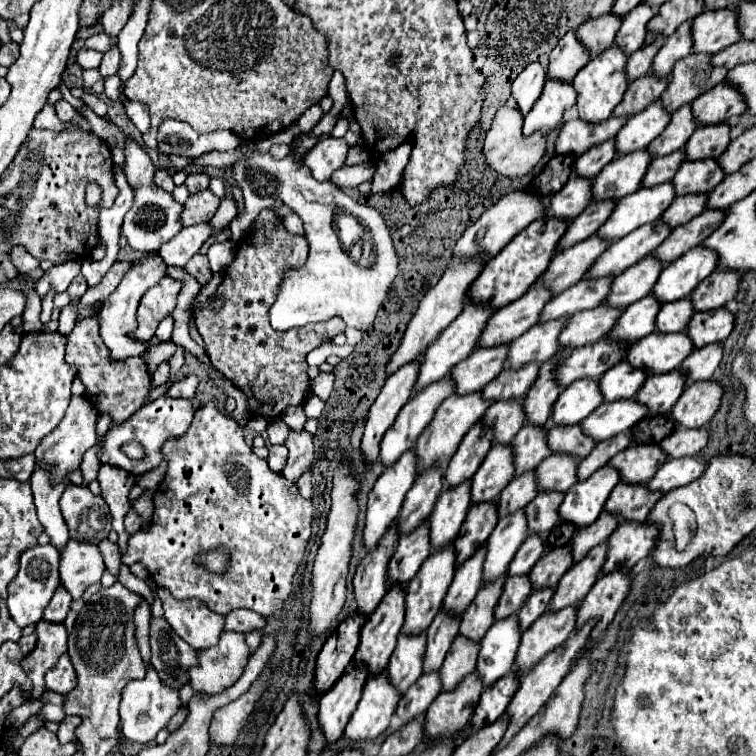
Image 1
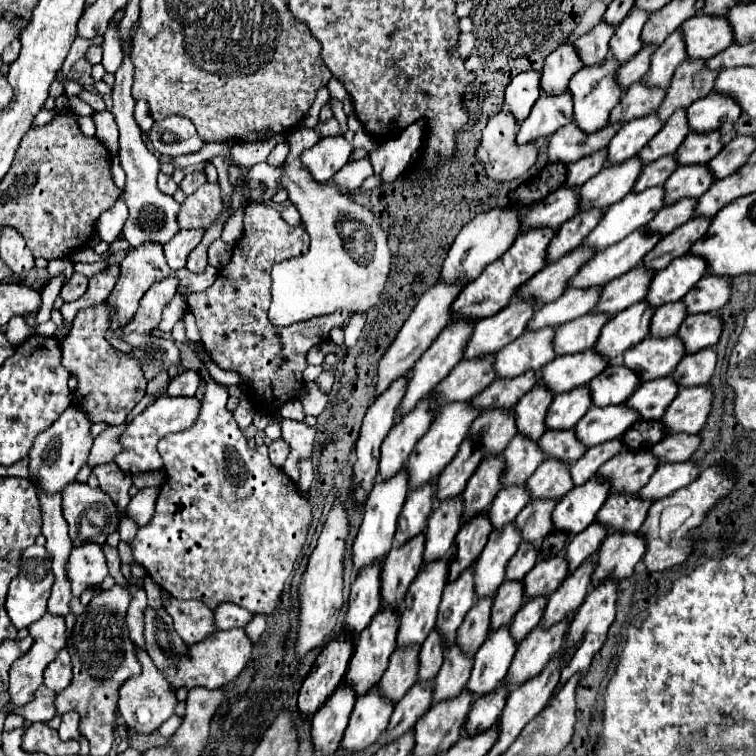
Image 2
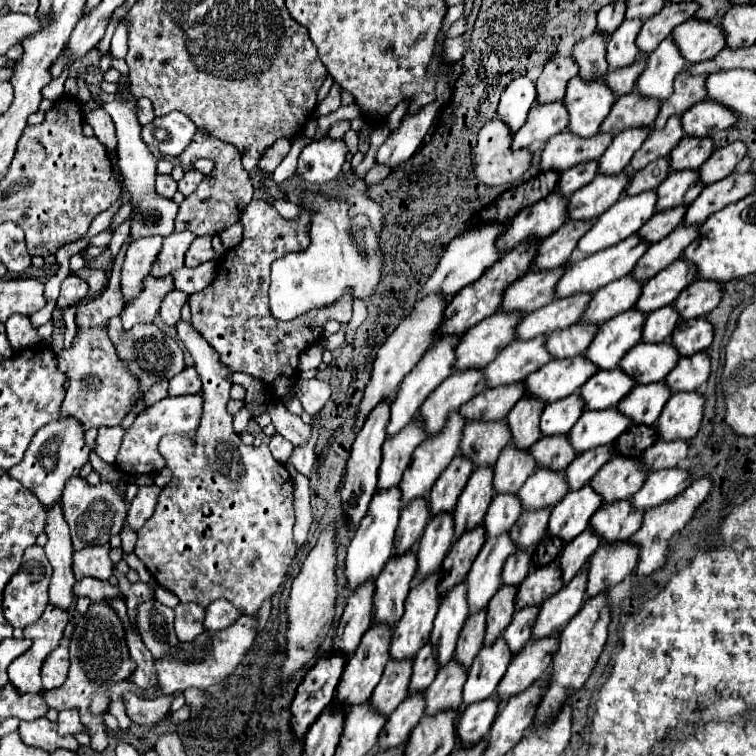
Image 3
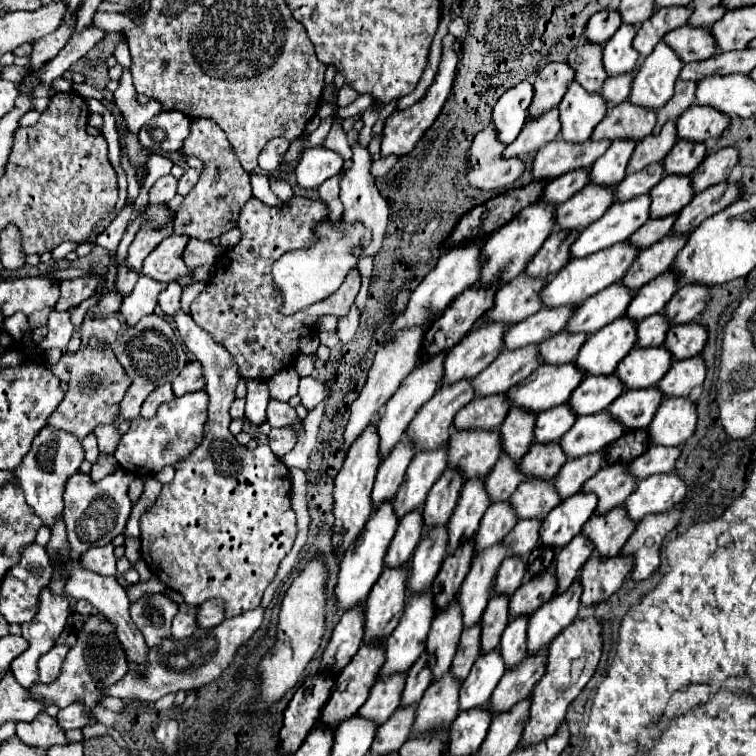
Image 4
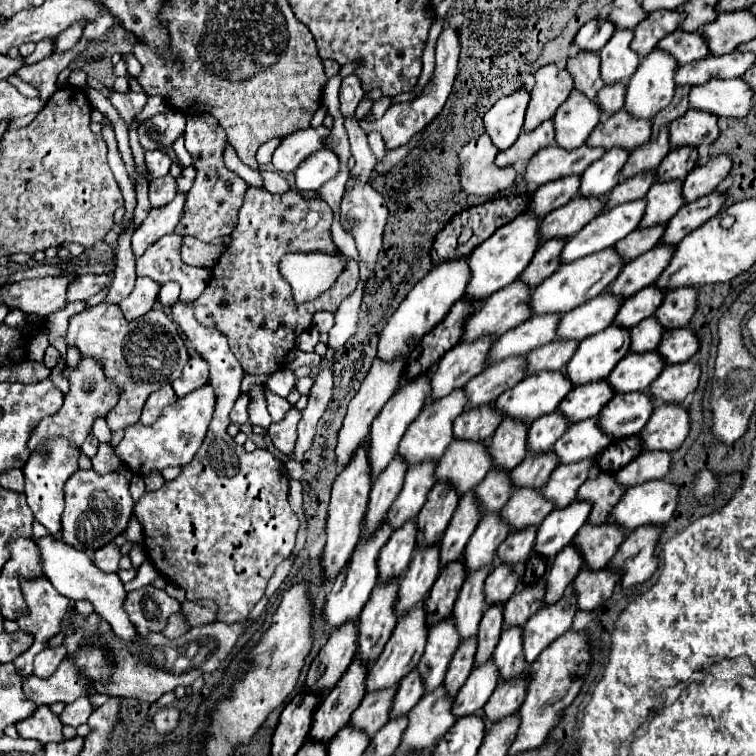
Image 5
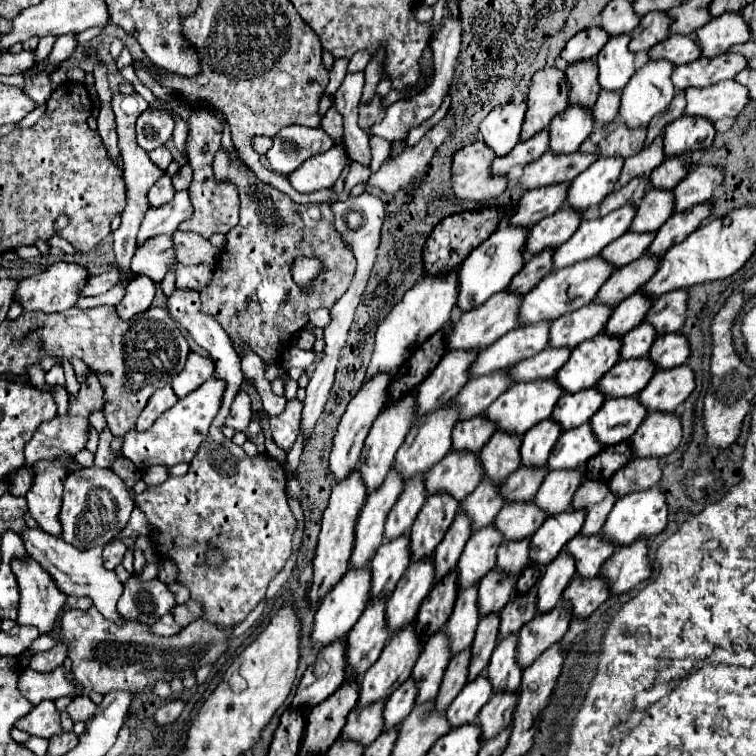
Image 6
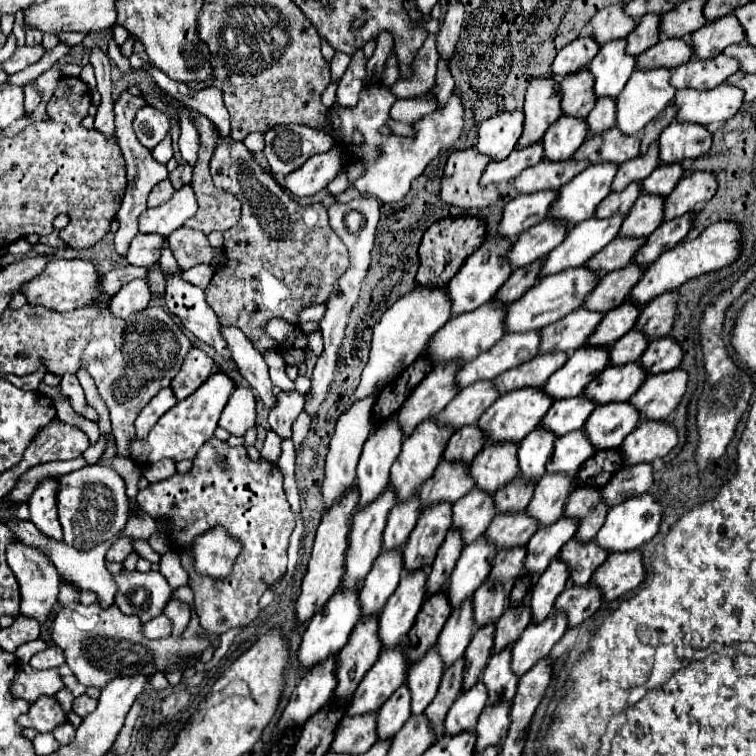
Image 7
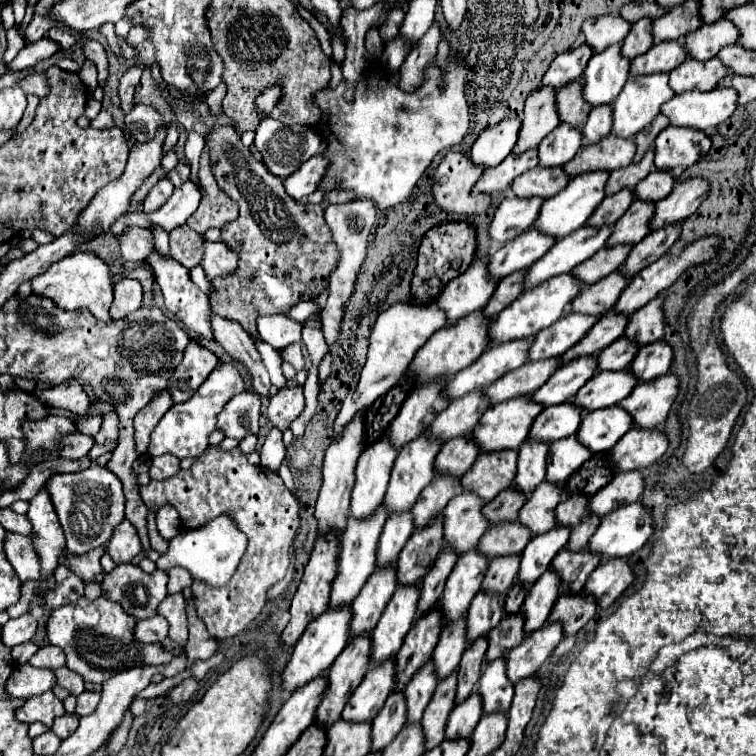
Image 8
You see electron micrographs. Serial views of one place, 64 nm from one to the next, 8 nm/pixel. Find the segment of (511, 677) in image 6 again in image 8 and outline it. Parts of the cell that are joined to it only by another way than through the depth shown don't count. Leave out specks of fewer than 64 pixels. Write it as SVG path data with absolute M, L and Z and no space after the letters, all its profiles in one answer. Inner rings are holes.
M498 658L486 664L486 670L478 682L478 692L484 700L484 712L508 710L514 696L514 686L506 676L506 660Z

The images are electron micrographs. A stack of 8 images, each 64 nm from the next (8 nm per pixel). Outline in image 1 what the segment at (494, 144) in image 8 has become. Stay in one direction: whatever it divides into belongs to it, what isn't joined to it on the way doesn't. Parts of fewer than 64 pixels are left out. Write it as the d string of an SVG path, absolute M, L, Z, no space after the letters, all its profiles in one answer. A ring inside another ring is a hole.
M538 62L528 64L522 70L522 74L514 80L512 96L516 98L516 104L520 106L522 114L528 114L530 108L534 106L534 102L540 98L546 80L548 80L546 68L542 64L538 64Z

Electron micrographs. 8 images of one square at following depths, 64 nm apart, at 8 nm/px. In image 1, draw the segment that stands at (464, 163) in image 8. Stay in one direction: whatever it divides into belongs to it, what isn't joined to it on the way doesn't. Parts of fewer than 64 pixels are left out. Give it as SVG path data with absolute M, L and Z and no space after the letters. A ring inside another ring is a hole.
M506 102L494 116L492 128L486 134L484 140L484 156L488 160L488 164L502 176L508 178L516 178L516 176L526 176L544 156L546 152L546 134L544 132L534 132L530 136L522 134L522 122L524 116L518 110L518 106L514 102Z

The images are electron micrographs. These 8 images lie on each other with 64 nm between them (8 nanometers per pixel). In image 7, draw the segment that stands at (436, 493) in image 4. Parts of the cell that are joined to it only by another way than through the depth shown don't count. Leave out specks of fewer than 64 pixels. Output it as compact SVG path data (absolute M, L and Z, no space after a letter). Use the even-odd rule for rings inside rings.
M438 502L436 506L428 506L420 512L420 518L412 534L404 544L404 566L408 572L430 566L450 526L452 526L452 502Z

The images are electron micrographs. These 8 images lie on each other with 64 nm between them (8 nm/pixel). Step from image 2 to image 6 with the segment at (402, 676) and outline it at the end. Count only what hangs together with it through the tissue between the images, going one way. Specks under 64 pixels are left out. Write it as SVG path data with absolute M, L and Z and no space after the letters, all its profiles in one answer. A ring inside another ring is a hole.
M386 700L372 702L372 706L356 706L348 714L342 736L348 740L362 742L364 746L370 746L384 730L384 718L380 714L380 710L384 710L384 702Z

